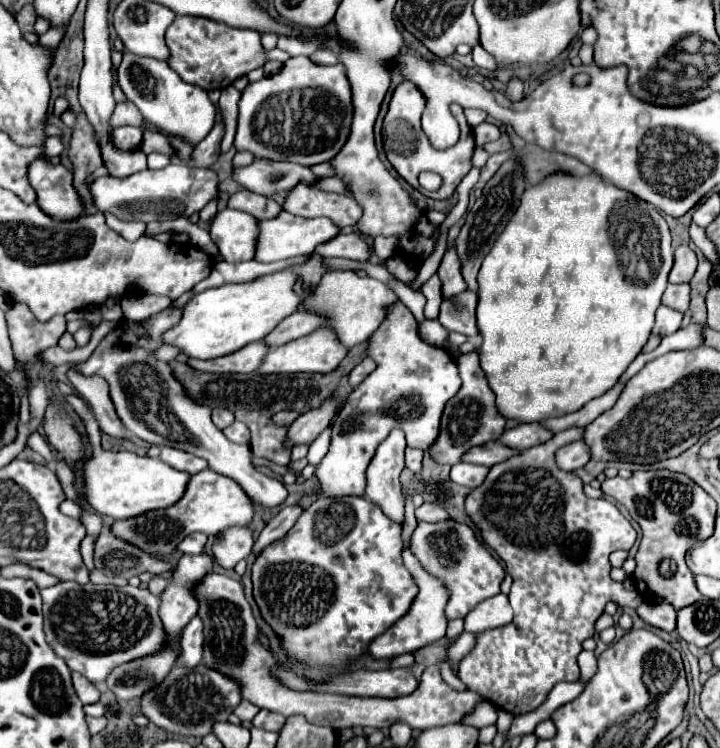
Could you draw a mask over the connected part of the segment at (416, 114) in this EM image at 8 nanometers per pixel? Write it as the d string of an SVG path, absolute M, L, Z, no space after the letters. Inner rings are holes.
M403 81L401 85L397 85L393 97L391 97L391 103L389 103L389 111L385 115L385 121L383 121L383 145L385 145L385 153L387 153L387 159L389 163L395 167L395 171L411 185L415 187L417 191L421 191L425 197L431 197L431 199L449 199L457 187L457 183L469 173L471 165L469 165L469 159L473 155L473 147L475 147L475 141L473 141L473 133L471 133L471 127L467 125L465 121L465 115L463 115L463 109L459 105L453 105L453 115L457 117L459 121L459 127L461 127L461 137L459 141L445 149L445 151L437 151L429 145L429 141L425 139L423 131L421 131L421 125L419 125L419 119L421 119L421 113L423 113L426 105L426 100L423 99L421 91L417 91L417 87L411 83L411 81ZM423 171L433 171L433 173L439 173L443 177L443 185L439 191L431 193L431 191L425 191L421 189L417 177L419 173Z

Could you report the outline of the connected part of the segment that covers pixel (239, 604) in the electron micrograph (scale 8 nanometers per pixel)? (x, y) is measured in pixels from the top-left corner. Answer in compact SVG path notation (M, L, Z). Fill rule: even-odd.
M209 573L199 587L195 589L195 597L199 601L199 617L205 623L205 643L203 643L203 663L211 669L217 669L241 683L243 699L255 703L257 707L277 711L285 717L305 715L309 723L327 725L333 729L347 727L375 727L385 729L391 723L403 721L417 731L427 731L431 727L443 727L447 723L461 723L463 715L469 715L481 701L481 695L475 691L455 691L451 689L439 673L437 665L431 665L423 671L419 687L411 695L403 695L399 699L375 699L375 697L345 697L331 693L301 693L283 687L273 675L271 665L275 663L273 655L265 651L257 641L257 623L251 615L251 605L245 599L243 585L225 575L225 573ZM373 723L373 725L361 725Z

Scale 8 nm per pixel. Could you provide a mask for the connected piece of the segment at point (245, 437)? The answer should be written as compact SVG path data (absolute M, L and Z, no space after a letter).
M235 421L231 427L223 429L223 433L225 433L225 437L231 439L233 443L249 443L249 439L251 439L251 435L249 435L249 431L247 431L247 425L241 423L241 421Z

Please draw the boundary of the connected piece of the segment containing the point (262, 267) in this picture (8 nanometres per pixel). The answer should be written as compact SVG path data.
M309 255L293 257L293 259L271 263L271 265L257 263L257 261L247 261L247 263L221 261L221 263L215 263L211 275L207 279L203 279L201 283L197 283L191 291L193 293L201 293L201 291L205 291L209 287L217 287L217 285L223 285L223 283L255 281L255 279L259 279L263 275L269 275L269 273L275 273L275 271L281 271L281 269L287 269L287 267L293 267L293 265L301 265L301 263L305 263L305 259L309 259Z

